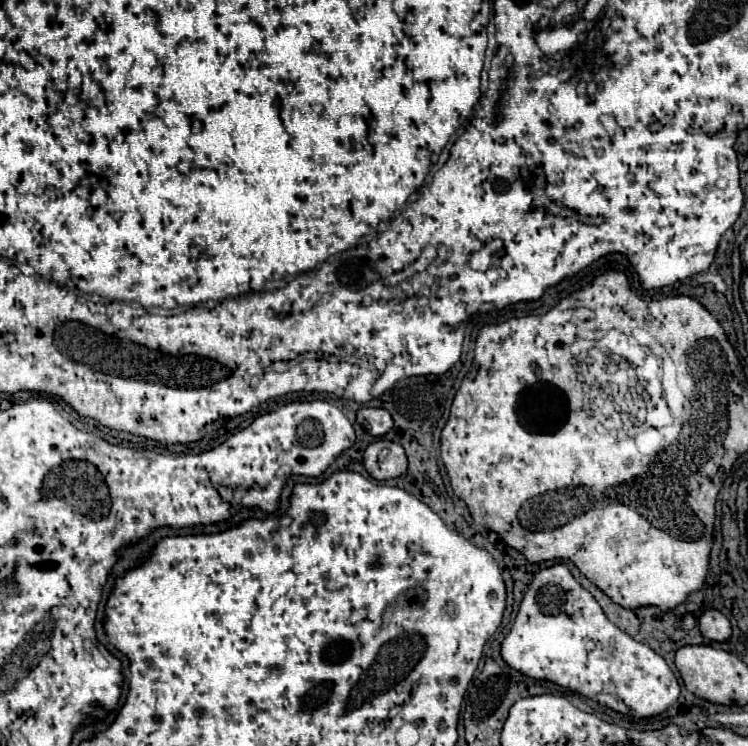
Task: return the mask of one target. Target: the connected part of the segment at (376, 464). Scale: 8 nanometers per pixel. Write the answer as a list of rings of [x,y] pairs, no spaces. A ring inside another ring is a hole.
[[[374,441],[364,449],[364,467],[376,481],[386,481],[406,473],[406,453],[402,445],[392,441]],[[382,449],[388,449],[384,461],[378,461]]]

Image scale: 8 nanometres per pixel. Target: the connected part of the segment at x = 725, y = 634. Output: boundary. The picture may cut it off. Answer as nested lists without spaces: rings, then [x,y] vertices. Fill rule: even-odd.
[[[710,609],[710,611],[704,611],[702,617],[700,617],[700,631],[706,639],[710,641],[728,641],[732,637],[732,625],[730,621],[718,613],[716,609]]]

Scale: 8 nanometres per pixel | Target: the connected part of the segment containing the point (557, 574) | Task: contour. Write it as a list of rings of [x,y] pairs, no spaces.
[[[562,563],[536,573],[500,653],[508,667],[530,679],[552,681],[634,719],[660,715],[680,695],[668,663],[610,623],[596,599]]]

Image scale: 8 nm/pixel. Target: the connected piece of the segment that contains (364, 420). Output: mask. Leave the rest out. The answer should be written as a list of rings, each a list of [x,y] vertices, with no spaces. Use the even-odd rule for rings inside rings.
[[[362,407],[358,411],[358,423],[364,427],[366,433],[374,437],[382,437],[392,429],[392,417],[386,409],[376,409],[376,407]]]

